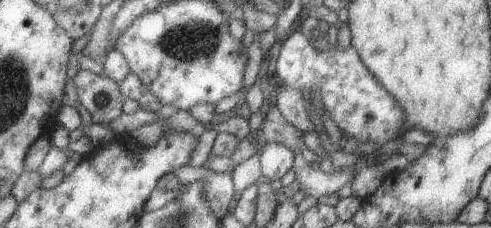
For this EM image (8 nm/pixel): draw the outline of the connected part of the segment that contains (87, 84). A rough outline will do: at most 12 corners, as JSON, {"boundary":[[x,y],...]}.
{"boundary":[[72,74],[81,104],[94,122],[123,115],[126,97],[109,76]]}

